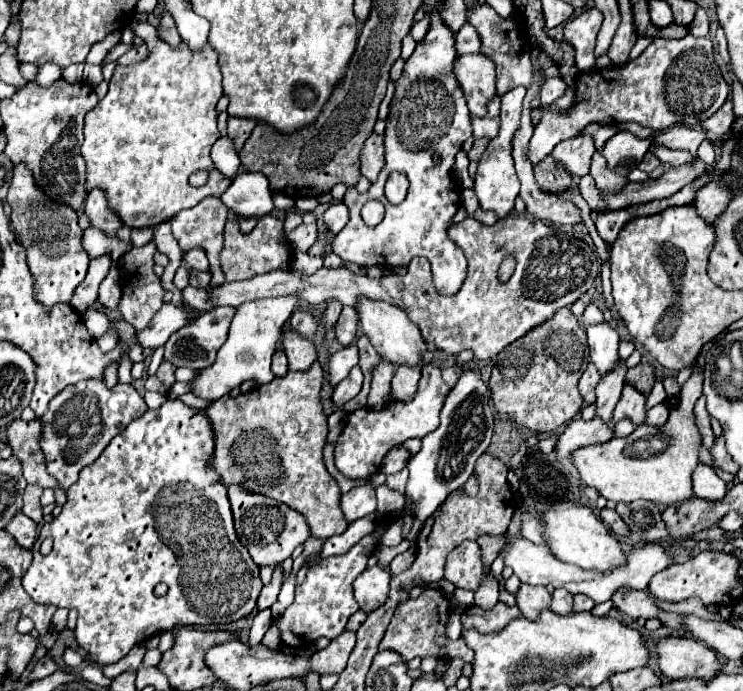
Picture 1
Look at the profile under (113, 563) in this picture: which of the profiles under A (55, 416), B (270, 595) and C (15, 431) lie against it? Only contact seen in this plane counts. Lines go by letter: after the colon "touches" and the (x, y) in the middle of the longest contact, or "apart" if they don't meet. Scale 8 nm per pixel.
A: touches (105, 448)
B: touches (258, 595)
C: touches (66, 497)

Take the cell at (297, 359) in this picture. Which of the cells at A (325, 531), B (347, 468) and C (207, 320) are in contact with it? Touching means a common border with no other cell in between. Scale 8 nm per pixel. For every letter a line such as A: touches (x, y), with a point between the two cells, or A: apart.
A: touches (304, 369)
B: apart
C: apart

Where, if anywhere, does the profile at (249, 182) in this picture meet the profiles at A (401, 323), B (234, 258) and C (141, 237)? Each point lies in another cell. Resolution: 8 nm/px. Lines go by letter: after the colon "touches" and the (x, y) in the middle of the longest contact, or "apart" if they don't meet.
A: apart
B: touches (265, 214)
C: apart

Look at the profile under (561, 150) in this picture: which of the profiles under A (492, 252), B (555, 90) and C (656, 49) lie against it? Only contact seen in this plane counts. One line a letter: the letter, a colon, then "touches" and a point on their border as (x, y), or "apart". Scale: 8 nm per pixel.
A: apart
B: apart
C: touches (563, 139)

